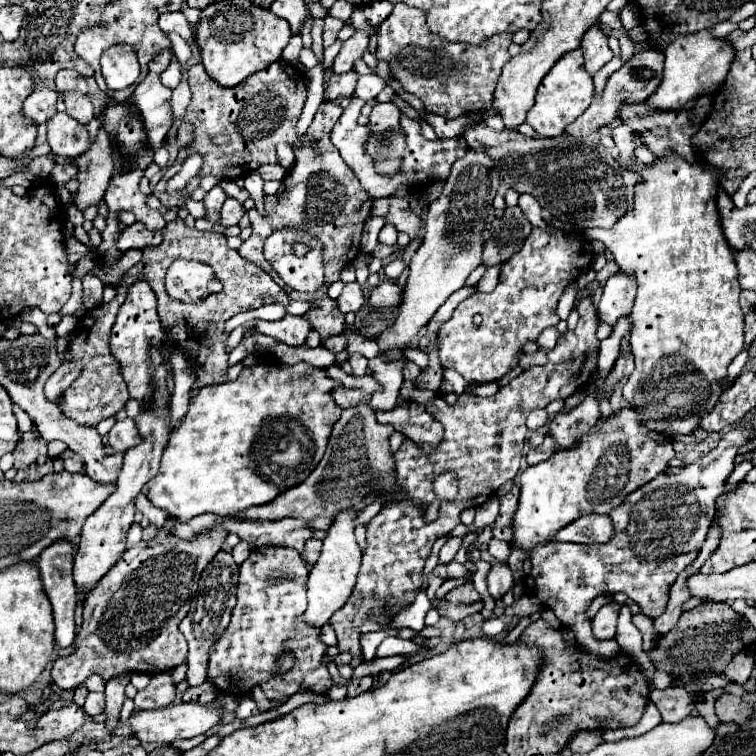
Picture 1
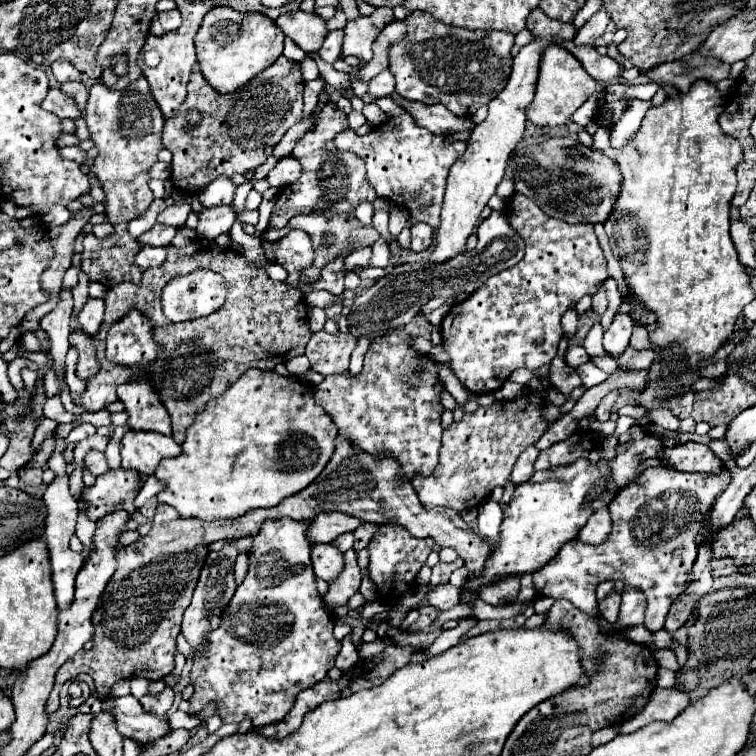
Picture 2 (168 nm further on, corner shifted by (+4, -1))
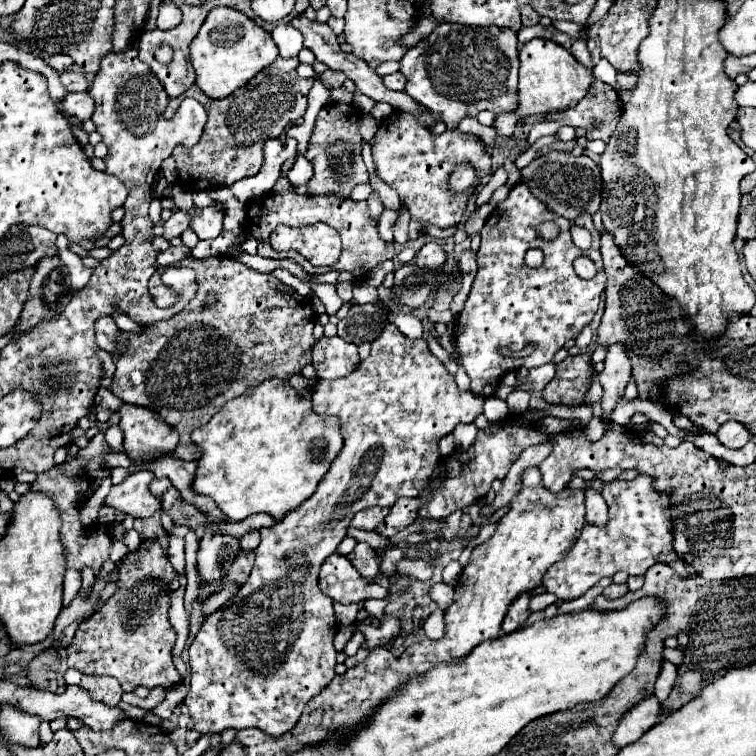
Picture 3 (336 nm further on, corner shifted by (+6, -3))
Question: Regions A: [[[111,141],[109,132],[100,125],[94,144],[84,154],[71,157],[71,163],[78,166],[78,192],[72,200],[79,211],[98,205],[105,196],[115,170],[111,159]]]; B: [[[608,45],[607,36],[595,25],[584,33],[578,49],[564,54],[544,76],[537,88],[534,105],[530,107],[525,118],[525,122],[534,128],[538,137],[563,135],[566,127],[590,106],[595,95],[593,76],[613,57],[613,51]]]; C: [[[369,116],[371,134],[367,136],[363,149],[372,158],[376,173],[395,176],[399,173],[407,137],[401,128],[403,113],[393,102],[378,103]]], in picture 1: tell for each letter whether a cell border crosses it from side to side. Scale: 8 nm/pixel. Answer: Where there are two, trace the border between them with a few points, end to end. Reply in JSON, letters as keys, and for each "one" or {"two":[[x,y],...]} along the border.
{"A":"one","B":{"two":[[579,46],[582,51],[583,67],[592,77]]},"C":"one"}

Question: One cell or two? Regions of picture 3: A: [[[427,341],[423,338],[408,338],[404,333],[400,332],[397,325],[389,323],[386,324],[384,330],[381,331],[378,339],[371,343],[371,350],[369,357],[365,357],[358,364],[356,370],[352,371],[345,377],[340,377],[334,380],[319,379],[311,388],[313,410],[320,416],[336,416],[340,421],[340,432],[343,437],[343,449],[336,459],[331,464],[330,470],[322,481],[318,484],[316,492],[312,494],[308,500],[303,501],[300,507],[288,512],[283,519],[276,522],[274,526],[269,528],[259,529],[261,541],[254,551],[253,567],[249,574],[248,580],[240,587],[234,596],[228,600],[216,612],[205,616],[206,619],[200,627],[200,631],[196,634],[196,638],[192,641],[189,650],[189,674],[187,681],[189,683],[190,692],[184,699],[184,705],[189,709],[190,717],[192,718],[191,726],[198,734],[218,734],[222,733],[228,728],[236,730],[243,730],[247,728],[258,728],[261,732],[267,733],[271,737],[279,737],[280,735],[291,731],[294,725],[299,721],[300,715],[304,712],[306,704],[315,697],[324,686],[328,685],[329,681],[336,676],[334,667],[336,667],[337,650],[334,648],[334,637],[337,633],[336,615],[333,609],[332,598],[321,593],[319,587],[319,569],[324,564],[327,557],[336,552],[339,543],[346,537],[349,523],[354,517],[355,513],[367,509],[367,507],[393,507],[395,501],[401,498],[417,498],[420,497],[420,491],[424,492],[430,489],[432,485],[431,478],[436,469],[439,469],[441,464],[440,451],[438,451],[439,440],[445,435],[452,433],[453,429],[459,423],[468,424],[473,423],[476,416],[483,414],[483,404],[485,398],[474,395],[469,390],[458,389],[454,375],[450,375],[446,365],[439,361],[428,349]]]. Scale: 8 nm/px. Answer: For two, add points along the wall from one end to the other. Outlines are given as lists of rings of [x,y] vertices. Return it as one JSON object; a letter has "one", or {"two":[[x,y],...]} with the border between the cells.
{"A":"one"}

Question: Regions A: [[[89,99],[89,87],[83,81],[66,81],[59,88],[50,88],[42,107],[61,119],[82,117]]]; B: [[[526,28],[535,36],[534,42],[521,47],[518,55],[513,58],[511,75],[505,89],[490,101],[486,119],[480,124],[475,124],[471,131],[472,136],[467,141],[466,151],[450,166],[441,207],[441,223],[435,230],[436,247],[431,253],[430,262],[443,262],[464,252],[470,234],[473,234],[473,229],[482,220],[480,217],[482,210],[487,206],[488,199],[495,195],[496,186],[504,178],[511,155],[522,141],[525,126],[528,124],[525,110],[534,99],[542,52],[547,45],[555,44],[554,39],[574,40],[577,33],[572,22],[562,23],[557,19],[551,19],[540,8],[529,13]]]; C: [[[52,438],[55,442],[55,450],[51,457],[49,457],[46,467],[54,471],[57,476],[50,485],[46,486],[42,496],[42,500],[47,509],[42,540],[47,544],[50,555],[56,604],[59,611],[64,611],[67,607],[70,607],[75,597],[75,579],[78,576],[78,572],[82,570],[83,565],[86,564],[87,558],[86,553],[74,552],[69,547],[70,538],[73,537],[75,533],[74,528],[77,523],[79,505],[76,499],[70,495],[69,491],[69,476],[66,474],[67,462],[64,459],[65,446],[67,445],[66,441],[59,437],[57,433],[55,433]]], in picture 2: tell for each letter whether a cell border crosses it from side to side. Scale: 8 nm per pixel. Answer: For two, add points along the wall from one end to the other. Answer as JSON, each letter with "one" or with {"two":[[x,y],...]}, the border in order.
{"A":{"two":[[59,87],[74,101],[83,113]]},"B":"one","C":"one"}

